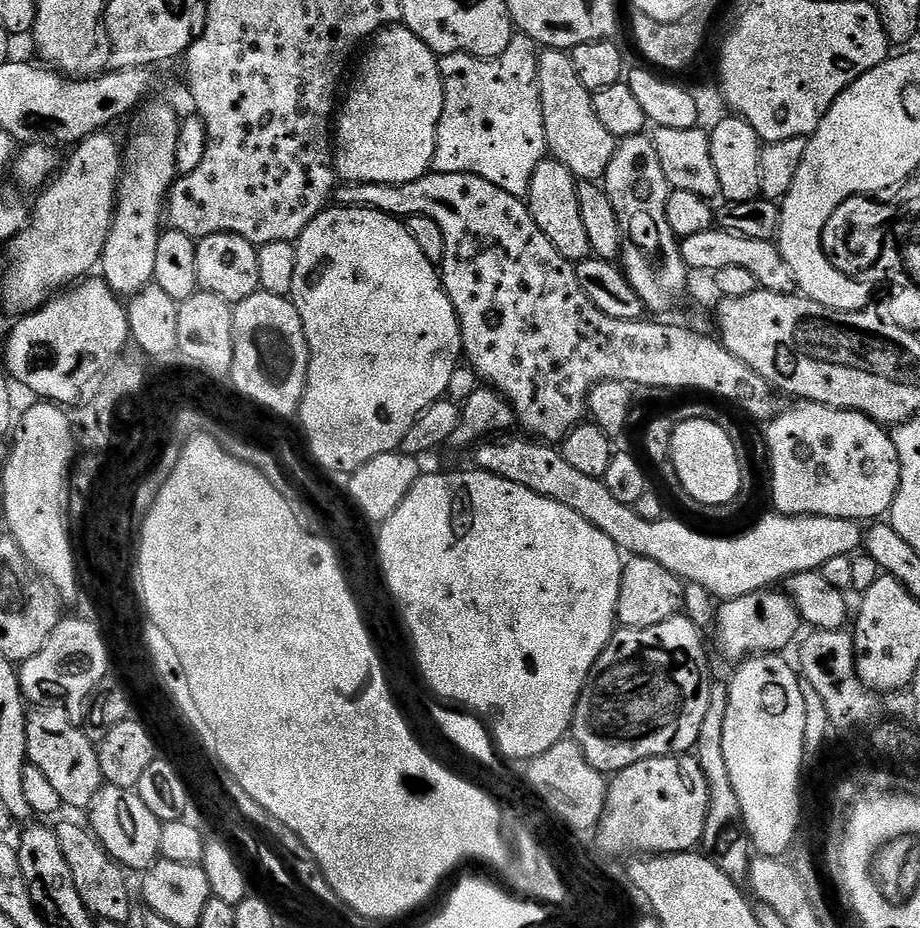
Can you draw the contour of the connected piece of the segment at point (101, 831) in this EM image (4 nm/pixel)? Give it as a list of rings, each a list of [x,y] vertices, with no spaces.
[[[105,783],[87,816],[92,835],[125,869],[147,870],[161,859],[163,823],[152,813],[150,806],[142,802],[139,791]]]

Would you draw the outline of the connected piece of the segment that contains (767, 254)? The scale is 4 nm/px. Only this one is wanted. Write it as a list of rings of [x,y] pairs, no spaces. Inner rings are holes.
[[[718,227],[702,234],[690,234],[679,241],[680,253],[689,270],[696,268],[705,274],[722,270],[722,266],[742,266],[742,270],[750,270],[754,274],[757,285],[765,292],[791,293],[796,288],[796,279],[786,266],[779,247],[773,241],[762,238],[742,238],[742,234],[730,234]]]

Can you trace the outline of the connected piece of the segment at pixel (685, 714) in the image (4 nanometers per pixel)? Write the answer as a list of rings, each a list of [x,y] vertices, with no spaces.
[[[684,614],[670,618],[666,622],[658,622],[658,626],[650,626],[646,630],[637,628],[620,628],[612,633],[612,641],[602,650],[602,654],[594,662],[588,675],[588,681],[580,692],[580,700],[576,704],[574,717],[574,739],[584,751],[584,757],[602,773],[615,774],[634,762],[642,762],[659,756],[679,756],[693,751],[701,733],[702,722],[705,721],[706,710],[709,709],[710,690],[712,682],[712,668],[708,664],[708,652],[704,649],[704,636],[694,622]]]

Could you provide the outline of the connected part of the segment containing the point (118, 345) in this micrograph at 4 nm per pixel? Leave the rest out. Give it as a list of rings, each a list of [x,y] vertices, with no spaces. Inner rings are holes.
[[[92,279],[53,295],[39,308],[21,315],[4,344],[3,367],[9,377],[30,386],[41,401],[75,405],[84,396],[84,387],[91,385],[130,343],[125,301],[104,279]]]

